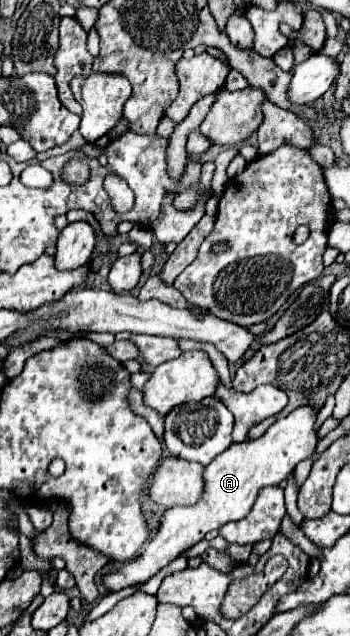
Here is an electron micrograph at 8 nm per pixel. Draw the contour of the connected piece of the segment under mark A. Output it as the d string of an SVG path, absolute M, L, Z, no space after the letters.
M301 405L299 409L293 409L287 417L277 419L259 439L231 443L229 449L219 453L219 457L215 457L205 467L203 499L191 507L167 509L161 519L161 527L157 535L145 543L137 559L133 559L131 563L125 563L119 571L113 571L111 575L107 575L103 579L105 587L111 591L119 591L135 583L145 583L169 561L177 559L183 551L187 551L191 545L201 541L207 531L221 529L229 521L239 521L247 517L259 489L279 485L291 475L291 471L295 469L299 461L311 459L315 455L315 447L319 443L319 433L315 429L317 413L319 411L311 409L311 405Z

